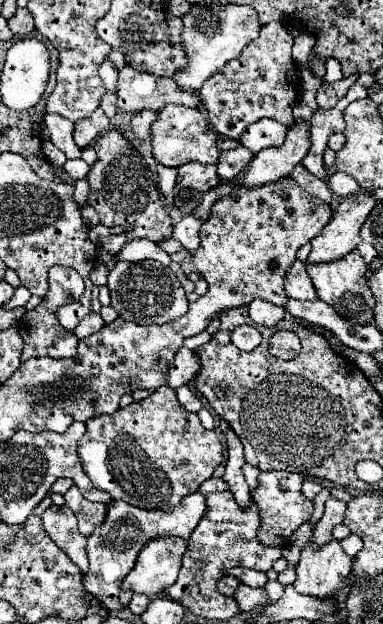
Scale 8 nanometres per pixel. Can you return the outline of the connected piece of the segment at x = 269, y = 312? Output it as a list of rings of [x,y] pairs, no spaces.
[[[254,299],[248,307],[250,307],[250,319],[256,325],[264,325],[264,327],[274,327],[286,315],[284,307],[266,303],[264,299]]]

